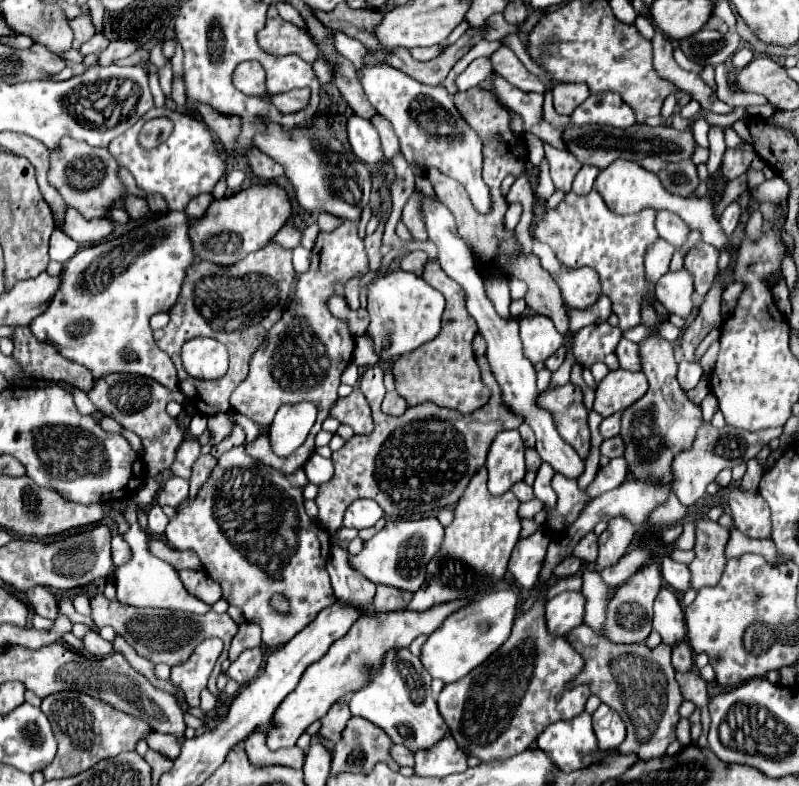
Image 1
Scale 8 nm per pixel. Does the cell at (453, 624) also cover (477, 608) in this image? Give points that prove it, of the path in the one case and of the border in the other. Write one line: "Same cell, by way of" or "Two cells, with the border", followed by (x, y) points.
Same cell, by way of (472, 618)

